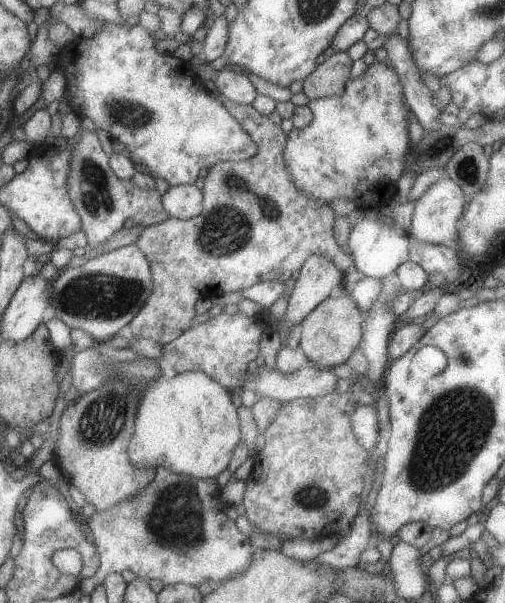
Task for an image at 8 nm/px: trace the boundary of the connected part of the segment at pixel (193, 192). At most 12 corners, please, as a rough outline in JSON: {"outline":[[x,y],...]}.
{"outline":[[194,184],[170,186],[161,203],[171,218],[201,213],[203,194]]}

